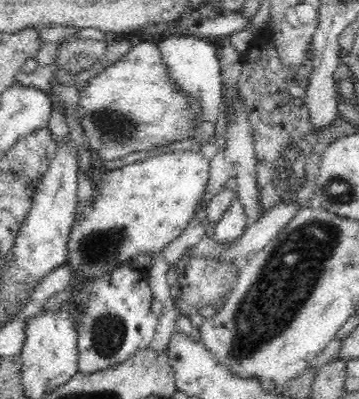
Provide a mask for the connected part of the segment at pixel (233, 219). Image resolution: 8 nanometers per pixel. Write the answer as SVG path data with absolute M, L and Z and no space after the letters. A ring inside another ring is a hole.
M236 198L236 200L232 200L230 208L222 214L220 220L215 224L213 236L220 244L232 244L244 234L246 226L250 223L251 221L245 214L244 205Z

